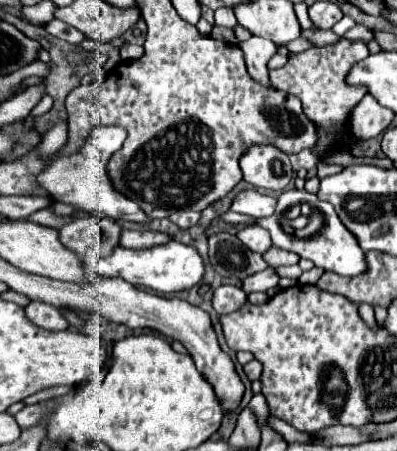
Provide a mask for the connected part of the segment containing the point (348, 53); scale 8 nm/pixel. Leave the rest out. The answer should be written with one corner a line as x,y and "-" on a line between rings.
345,37
339,39
335,45
311,47
307,51
301,53
301,59
307,59
307,55
309,55
309,75
307,75
307,71
305,71
305,77
303,77
299,73
295,73
295,69
287,71
287,73
285,73
285,69
273,69
271,71
271,85
273,85
273,89
293,93
293,95
297,95
301,99
305,115
317,125
317,129
321,129
319,143
315,147
315,153
321,155
335,141
353,145
353,141
349,141
347,135
337,135
337,133
339,133
347,113
351,111
351,107
357,105
363,99
367,89
365,87
351,87
351,85
347,85
345,83
345,75
351,69
351,65
357,63
359,59
365,59
369,55
369,51
367,51
367,45
363,41
349,41

